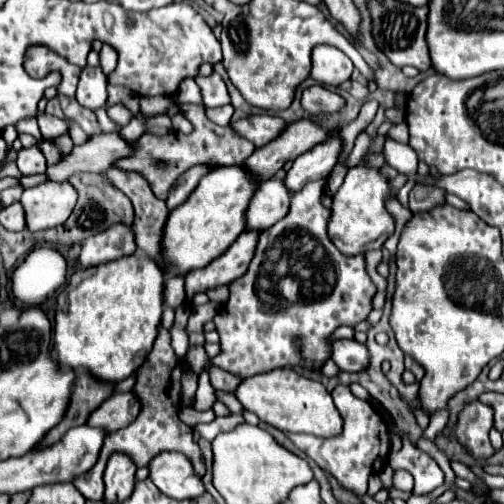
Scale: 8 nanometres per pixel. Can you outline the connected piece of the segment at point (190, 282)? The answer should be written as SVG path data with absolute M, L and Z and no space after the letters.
M246 230L238 236L238 240L220 254L218 260L212 260L204 268L190 270L186 274L186 296L192 300L196 292L206 292L210 288L216 288L220 284L230 284L232 280L240 278L246 272L246 266L250 264L250 258L254 258L254 246L258 244L260 230Z

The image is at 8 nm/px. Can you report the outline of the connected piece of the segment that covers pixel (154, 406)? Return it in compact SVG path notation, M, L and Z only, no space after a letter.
M160 326L160 334L154 342L154 348L152 352L148 354L144 366L140 368L138 372L138 380L136 380L136 386L134 386L134 394L138 396L140 404L142 404L142 412L140 416L130 422L126 428L122 430L116 430L116 432L110 432L106 438L104 438L104 446L100 450L100 456L98 456L98 462L82 476L74 478L74 486L76 490L86 498L86 500L92 500L92 502L100 502L104 500L104 482L102 482L102 474L104 474L104 466L106 466L106 460L110 458L112 452L126 452L134 458L136 466L146 466L150 462L150 458L158 456L160 452L170 452L170 450L176 450L176 452L182 452L186 454L192 464L194 464L194 470L196 474L204 476L206 472L206 464L204 464L204 458L202 458L202 452L200 452L200 446L194 442L192 438L192 428L186 426L184 422L180 422L178 418L178 410L180 410L180 378L182 378L182 372L186 368L186 364L192 366L192 370L196 374L200 374L204 368L208 368L210 372L210 382L216 390L224 390L224 392L234 392L236 386L240 384L240 378L226 372L226 370L220 370L216 366L210 366L210 358L206 356L204 348L202 346L190 346L188 354L184 360L180 360L174 352L172 352L172 346L170 346L170 334L166 328Z

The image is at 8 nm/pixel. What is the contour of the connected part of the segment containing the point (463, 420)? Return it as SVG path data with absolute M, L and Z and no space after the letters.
M476 400L470 402L460 412L454 434L476 458L488 458L494 454L494 448L488 438L492 426L494 426L494 410L482 404L480 400Z

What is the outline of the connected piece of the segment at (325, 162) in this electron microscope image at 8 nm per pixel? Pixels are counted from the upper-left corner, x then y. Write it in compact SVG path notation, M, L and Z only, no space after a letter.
M330 136L326 142L314 146L310 152L306 152L294 160L294 164L286 176L286 186L292 192L298 192L308 182L328 176L332 172L334 164L338 162L340 154L342 154L342 140L338 136Z

